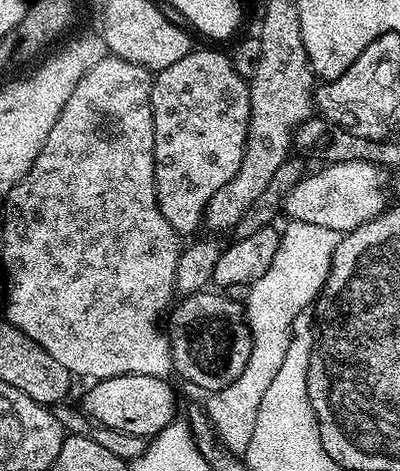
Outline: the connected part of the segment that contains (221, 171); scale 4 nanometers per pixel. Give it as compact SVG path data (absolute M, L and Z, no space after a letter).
M200 46L193 47L192 51L186 54L186 58L178 58L178 62L174 62L174 66L166 66L162 71L155 73L152 81L152 117L154 118L156 201L162 210L162 218L166 218L166 222L170 222L170 226L181 237L187 238L191 232L201 231L204 223L204 211L210 202L210 198L214 198L214 194L218 194L218 190L222 190L222 186L226 186L226 182L230 182L230 178L234 178L234 174L238 174L238 166L242 166L244 147L246 146L248 127L250 126L248 85L249 81L245 77L239 76L234 70L231 55L227 51L215 52L212 48L200 48Z

